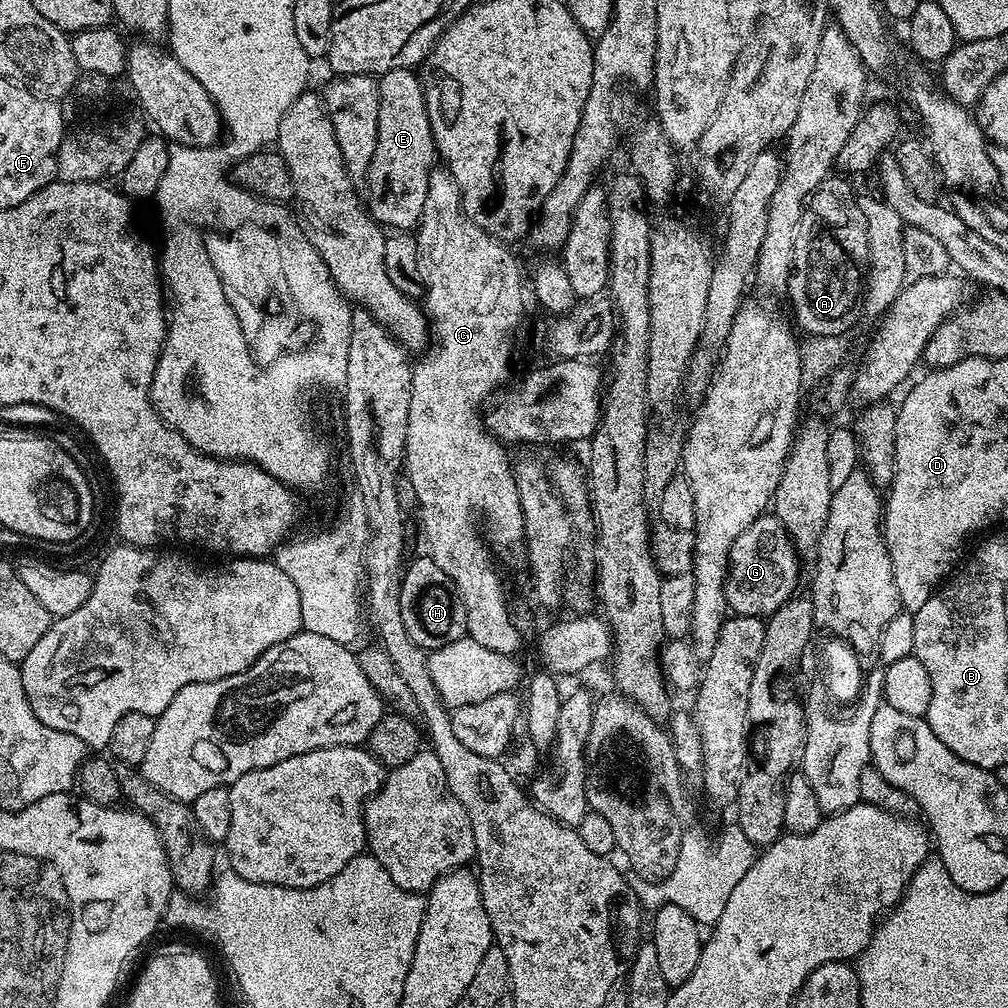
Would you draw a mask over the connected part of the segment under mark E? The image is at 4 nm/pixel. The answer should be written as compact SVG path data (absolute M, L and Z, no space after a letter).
M395 68L378 80L378 140L366 177L366 208L372 219L388 230L412 230L420 223L428 175L434 171L432 163L438 160L424 101L425 85L416 74L410 68Z

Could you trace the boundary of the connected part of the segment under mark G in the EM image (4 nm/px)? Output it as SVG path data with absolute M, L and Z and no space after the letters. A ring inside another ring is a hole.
M765 514L758 519L742 534L738 534L738 542L730 550L728 559L728 580L724 583L724 593L728 599L729 609L737 616L758 616L767 618L783 606L786 601L797 595L796 587L800 584L800 560L796 545L792 543L788 531L775 514Z

